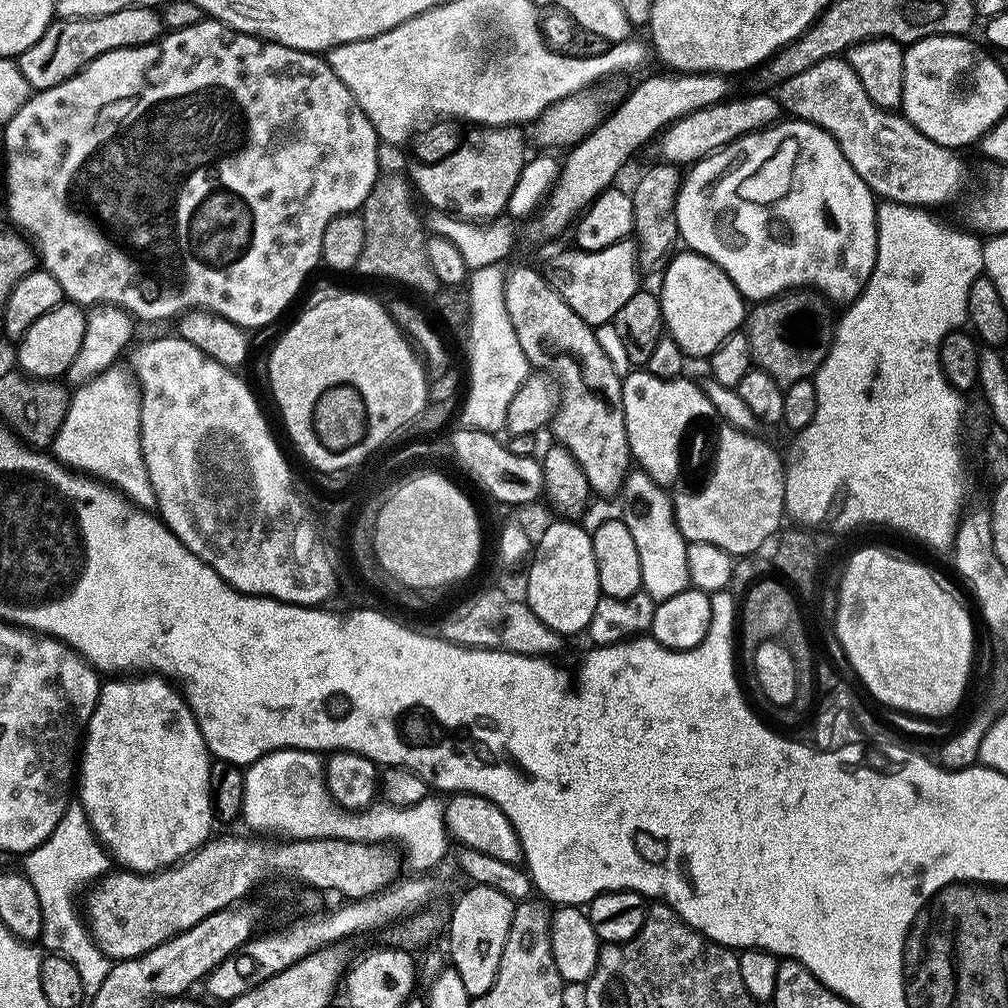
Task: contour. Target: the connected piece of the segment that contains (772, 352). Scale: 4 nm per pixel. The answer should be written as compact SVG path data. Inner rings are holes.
M815 290L785 292L772 300L757 303L746 317L746 331L752 363L759 371L770 374L784 389L794 382L811 380L832 349L838 327L837 317L832 317L833 305Z

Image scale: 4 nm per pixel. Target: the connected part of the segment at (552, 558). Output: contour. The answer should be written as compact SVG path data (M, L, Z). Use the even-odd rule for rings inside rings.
M558 522L552 524L540 540L535 541L532 565L528 568L528 596L526 602L558 635L571 638L587 633L602 599L598 562L594 558L594 542L589 529L579 528L576 522Z

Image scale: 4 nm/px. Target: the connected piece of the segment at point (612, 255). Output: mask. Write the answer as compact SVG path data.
M626 239L618 246L610 246L610 250L601 252L581 252L571 250L564 252L552 264L550 279L552 288L562 294L562 298L591 328L598 329L603 324L615 321L618 310L630 302L642 291L640 272L642 261L637 245L631 239Z

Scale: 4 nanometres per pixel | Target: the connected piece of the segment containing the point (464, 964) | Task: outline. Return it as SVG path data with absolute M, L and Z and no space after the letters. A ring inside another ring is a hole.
M472 886L469 889L469 892L457 902L456 909L452 912L452 921L449 924L447 921L446 936L448 932L448 948L452 951L451 967L458 970L466 990L475 998L486 994L498 978L498 970L502 966L502 953L506 950L506 938L510 934L510 922L514 922L517 901L506 898L506 894L498 894L498 890L479 886Z

